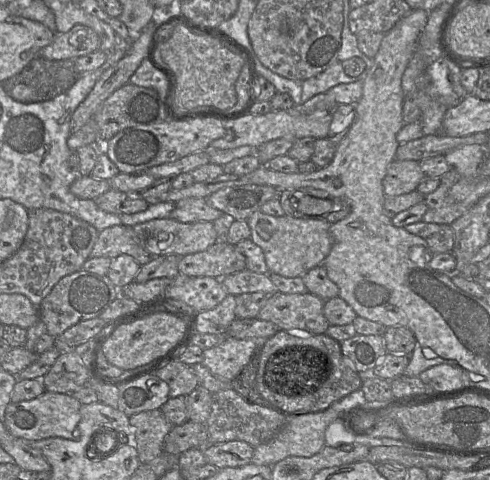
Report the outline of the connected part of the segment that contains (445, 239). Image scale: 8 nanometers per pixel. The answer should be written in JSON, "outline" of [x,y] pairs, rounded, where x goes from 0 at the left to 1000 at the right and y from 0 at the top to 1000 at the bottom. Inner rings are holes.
{"outline":[[[857,460],[835,467],[824,477],[863,496],[882,529],[920,527],[924,519],[927,483],[918,469]]]}

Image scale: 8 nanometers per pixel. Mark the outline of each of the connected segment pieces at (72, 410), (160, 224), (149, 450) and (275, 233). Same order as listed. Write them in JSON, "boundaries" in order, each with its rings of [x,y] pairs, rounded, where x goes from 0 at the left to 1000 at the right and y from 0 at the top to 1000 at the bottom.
{"boundaries":[[[[92,815],[82,825],[33,840],[18,840],[10,854],[10,888],[29,906],[51,917],[84,917],[104,910],[157,915],[167,842],[147,821]]],[[[351,452],[271,471],[282,506],[310,533],[378,533],[410,525],[443,504],[435,463],[371,465]]],[[[327,852],[292,856],[263,867],[273,892],[273,927],[288,967],[306,965],[333,946],[339,906],[355,890]]],[[[533,438],[516,444],[502,460],[512,479],[510,498],[537,521],[549,567],[580,577],[616,577],[633,560],[655,552],[680,508],[676,465],[667,460],[563,452]]]]}

